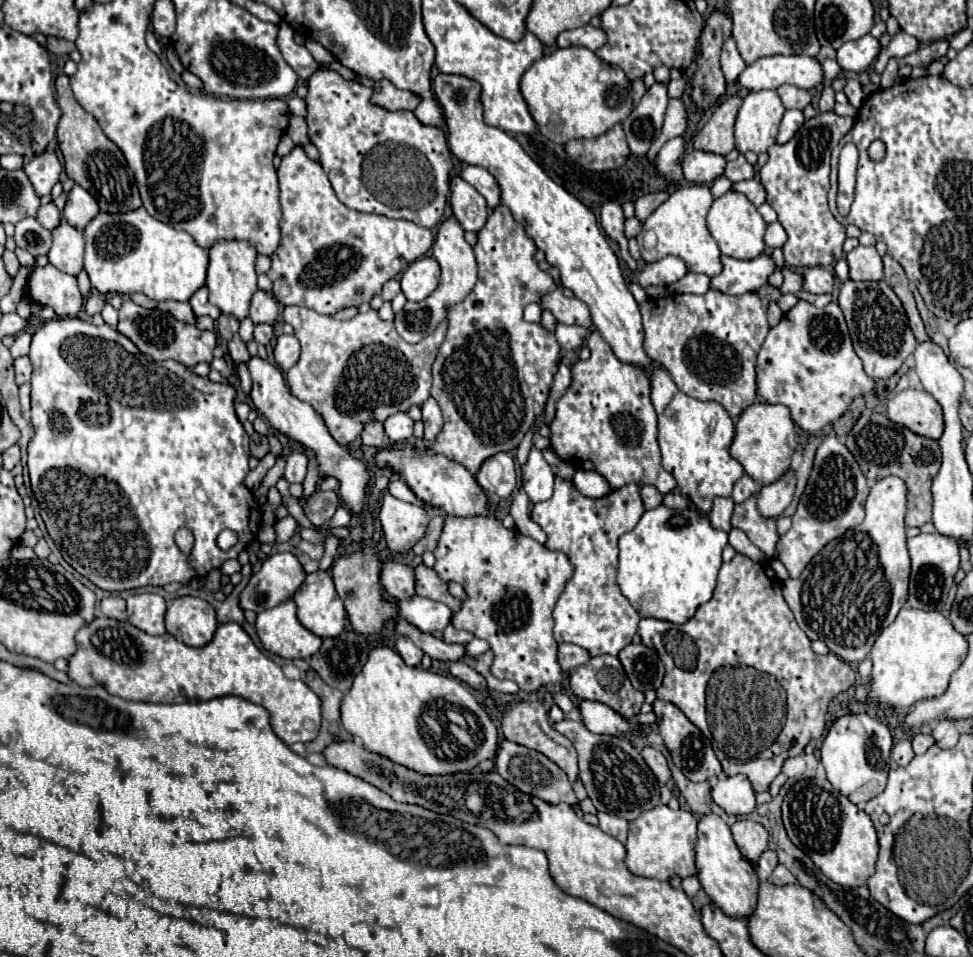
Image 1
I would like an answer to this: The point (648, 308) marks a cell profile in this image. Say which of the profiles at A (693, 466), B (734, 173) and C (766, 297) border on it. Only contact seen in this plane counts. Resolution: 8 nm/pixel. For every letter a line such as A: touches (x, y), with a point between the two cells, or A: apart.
A: touches (693, 396)
B: apart
C: touches (759, 299)

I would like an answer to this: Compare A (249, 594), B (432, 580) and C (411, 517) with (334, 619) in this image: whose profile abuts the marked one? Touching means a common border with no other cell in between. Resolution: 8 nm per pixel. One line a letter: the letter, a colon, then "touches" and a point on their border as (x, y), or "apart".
A: touches (299, 586)
B: apart
C: apart

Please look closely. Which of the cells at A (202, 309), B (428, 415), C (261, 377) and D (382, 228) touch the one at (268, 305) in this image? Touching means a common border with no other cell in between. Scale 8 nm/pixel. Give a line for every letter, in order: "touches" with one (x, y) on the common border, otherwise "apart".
A: apart
B: apart
C: apart
D: touches (275, 300)

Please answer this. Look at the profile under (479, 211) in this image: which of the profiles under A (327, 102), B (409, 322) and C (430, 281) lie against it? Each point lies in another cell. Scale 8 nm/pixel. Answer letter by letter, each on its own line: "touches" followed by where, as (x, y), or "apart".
A: touches (448, 191)
B: touches (457, 222)
C: apart

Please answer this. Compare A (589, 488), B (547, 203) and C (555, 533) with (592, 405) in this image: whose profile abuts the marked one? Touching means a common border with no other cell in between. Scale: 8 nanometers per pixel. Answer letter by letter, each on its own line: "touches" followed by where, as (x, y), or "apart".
A: touches (597, 472)
B: touches (614, 352)
C: touches (627, 484)

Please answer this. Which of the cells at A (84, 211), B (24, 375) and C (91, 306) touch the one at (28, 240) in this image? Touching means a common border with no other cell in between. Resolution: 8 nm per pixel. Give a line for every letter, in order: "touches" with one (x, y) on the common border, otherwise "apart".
A: apart
B: apart
C: apart

